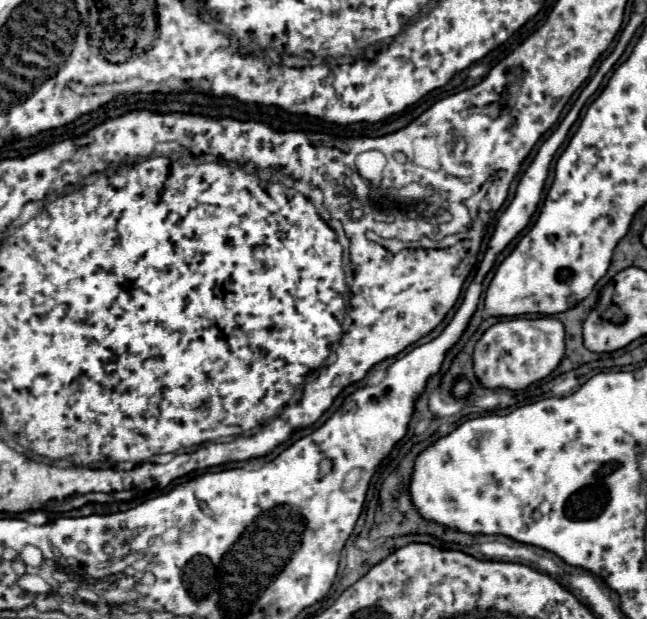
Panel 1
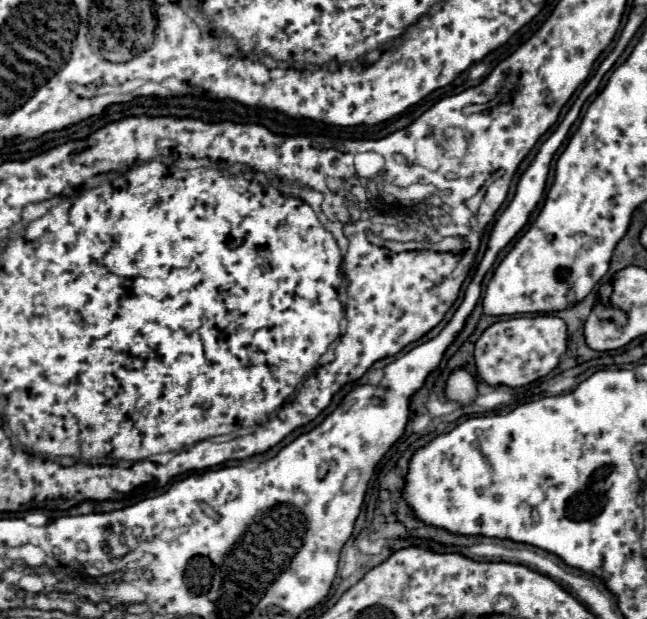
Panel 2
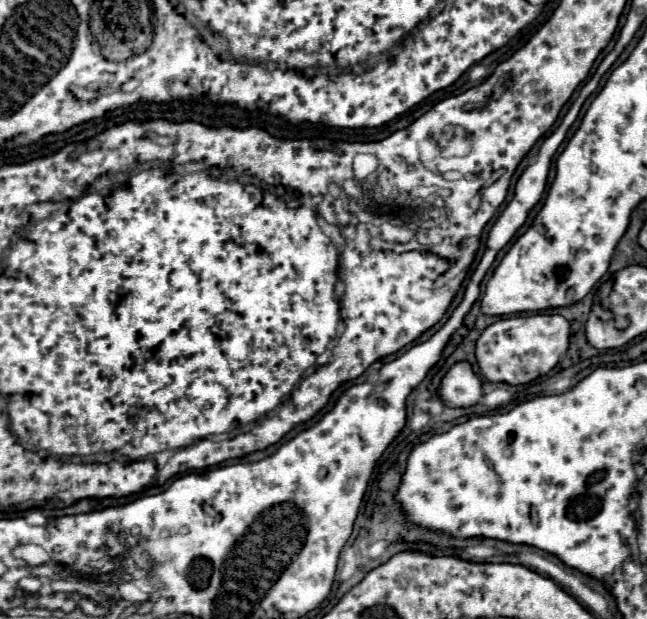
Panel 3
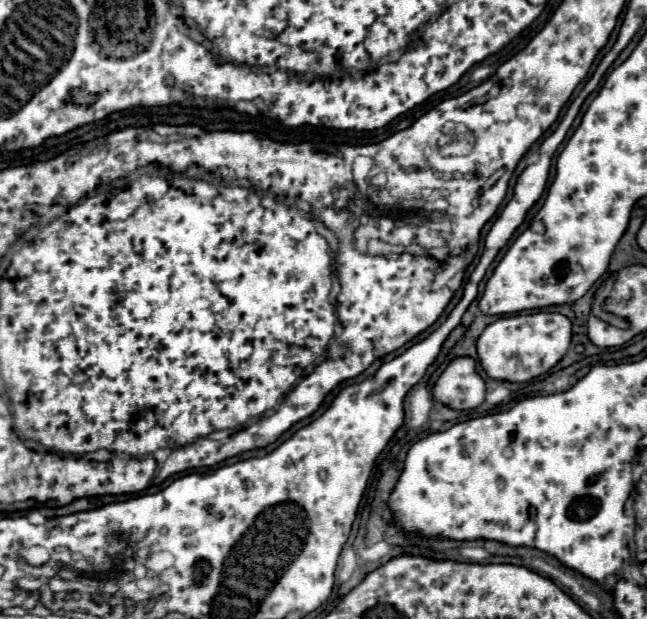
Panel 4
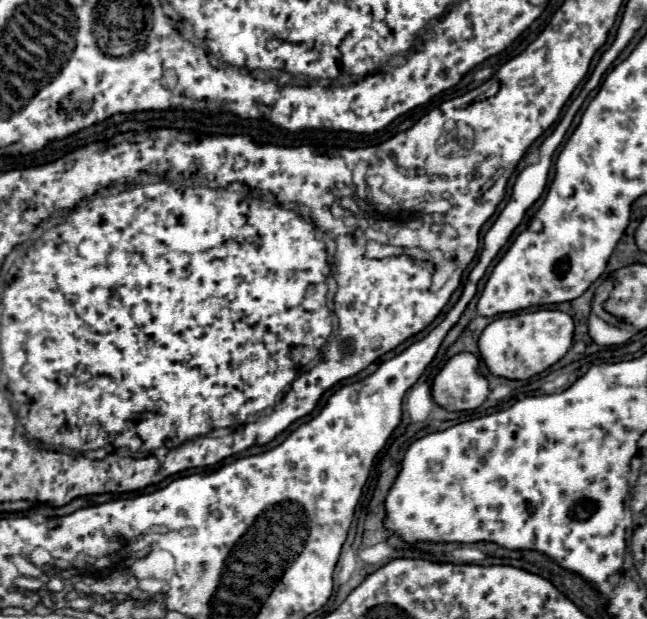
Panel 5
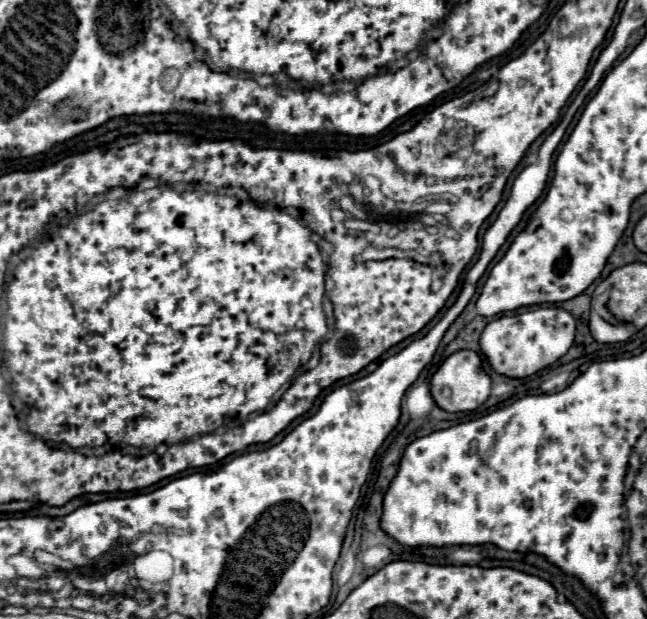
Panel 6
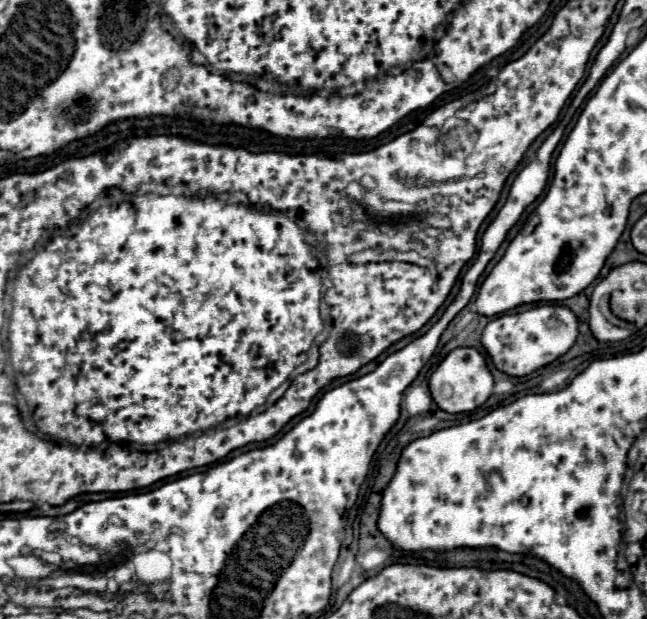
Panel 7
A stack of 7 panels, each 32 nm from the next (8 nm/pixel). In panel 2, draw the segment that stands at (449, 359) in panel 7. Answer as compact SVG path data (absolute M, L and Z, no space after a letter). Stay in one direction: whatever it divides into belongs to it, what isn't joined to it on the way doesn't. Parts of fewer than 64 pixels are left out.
M454 370L446 384L446 396L458 404L470 404L476 400L476 380L466 370Z

